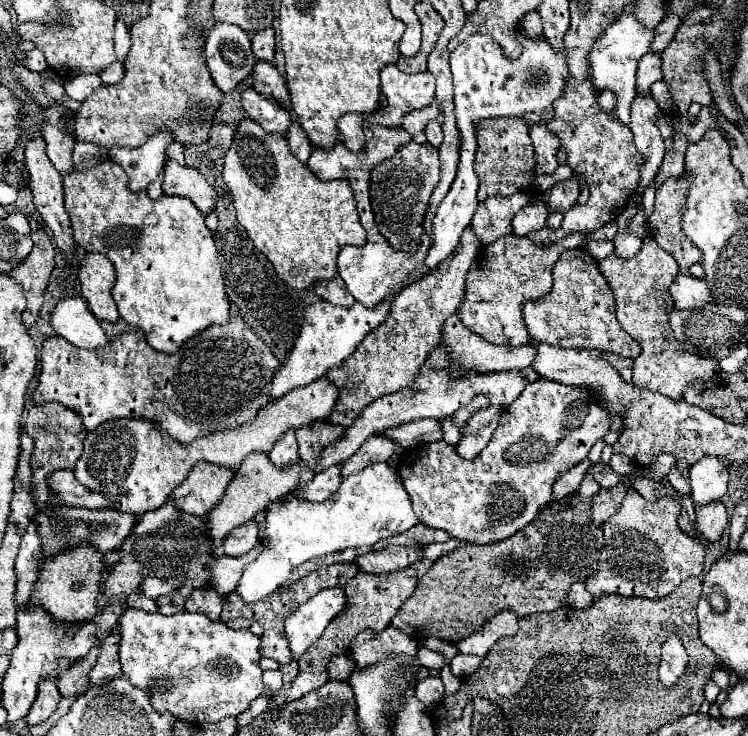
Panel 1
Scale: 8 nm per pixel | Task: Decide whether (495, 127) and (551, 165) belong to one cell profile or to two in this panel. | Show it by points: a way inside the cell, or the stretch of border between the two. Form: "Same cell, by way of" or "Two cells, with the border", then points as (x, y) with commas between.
Two cells, with the border (529, 124), (529, 133), (532, 139), (532, 144), (534, 147), (534, 156), (536, 159), (535, 169), (537, 175)

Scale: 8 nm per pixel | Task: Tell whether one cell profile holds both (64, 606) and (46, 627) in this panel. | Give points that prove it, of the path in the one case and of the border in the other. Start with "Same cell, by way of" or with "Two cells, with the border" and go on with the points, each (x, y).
Two cells, with the border (30, 604), (43, 608), (56, 622), (71, 625), (85, 624), (93, 620), (101, 609)

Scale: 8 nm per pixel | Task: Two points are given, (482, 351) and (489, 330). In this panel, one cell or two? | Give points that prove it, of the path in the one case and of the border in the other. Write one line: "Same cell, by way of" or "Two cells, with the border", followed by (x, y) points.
Two cells, with the border (458, 314), (462, 324), (468, 330), (471, 330), (474, 334), (481, 336), (485, 341), (492, 344), (517, 348), (532, 342)

